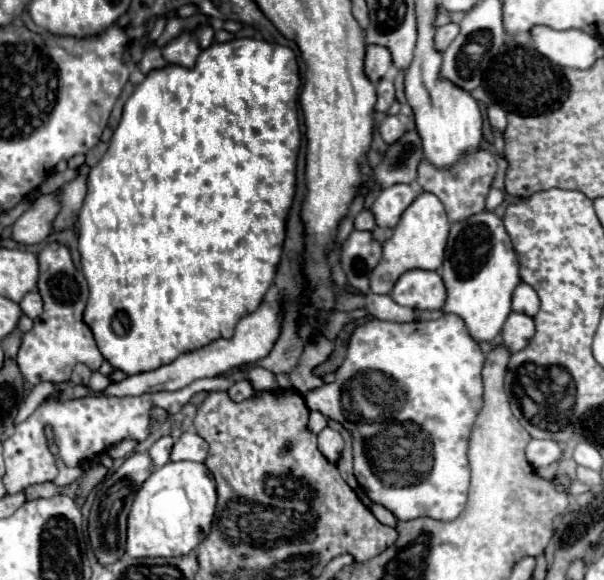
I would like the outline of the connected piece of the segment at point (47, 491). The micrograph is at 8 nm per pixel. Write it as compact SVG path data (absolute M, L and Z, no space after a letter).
M43 482L43 484L37 484L37 486L29 486L25 490L25 494L27 494L27 500L35 500L35 498L51 498L59 490L61 488L55 486L53 482Z

